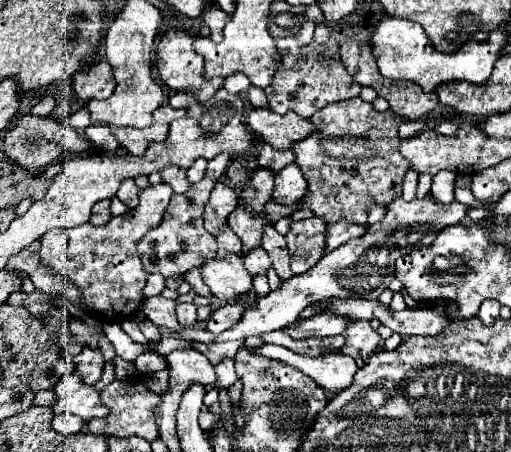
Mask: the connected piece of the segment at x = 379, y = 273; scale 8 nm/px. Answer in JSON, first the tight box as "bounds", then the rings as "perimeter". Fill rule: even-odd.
{"bounds":[195,198,469,364],"perimeter":[[[397,198],[395,202],[387,204],[387,214],[377,224],[367,224],[367,234],[361,238],[353,238],[351,242],[339,246],[331,254],[323,256],[311,270],[297,274],[281,284],[279,290],[269,292],[265,298],[259,298],[257,308],[251,308],[243,314],[239,324],[233,328],[221,332],[213,344],[199,344],[195,342],[195,350],[203,352],[211,364],[217,364],[221,358],[233,358],[237,350],[243,346],[247,336],[255,336],[261,332],[279,330],[287,324],[293,324],[301,310],[305,310],[309,304],[325,300],[325,298],[379,298],[383,290],[387,290],[389,282],[395,278],[395,260],[401,254],[407,254],[411,250],[417,250],[421,246],[427,246],[435,240],[437,230],[457,224],[465,218],[469,206],[463,206],[459,202],[441,204],[437,202],[437,216],[435,216],[435,202],[429,198],[411,200],[405,202],[403,198]]]}

